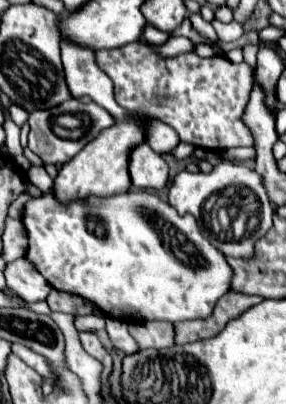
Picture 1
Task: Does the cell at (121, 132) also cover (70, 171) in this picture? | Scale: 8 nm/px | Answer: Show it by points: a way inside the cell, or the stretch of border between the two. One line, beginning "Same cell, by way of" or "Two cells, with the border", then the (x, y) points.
Same cell, by way of (97, 152)

